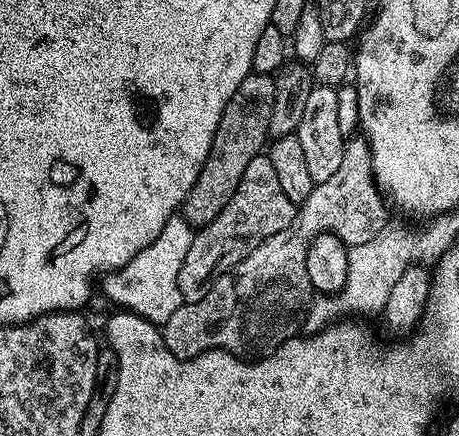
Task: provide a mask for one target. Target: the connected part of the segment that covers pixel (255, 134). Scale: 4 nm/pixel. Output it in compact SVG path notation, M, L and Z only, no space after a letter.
M252 71L244 83L236 87L236 95L228 99L224 115L220 115L220 127L216 127L208 159L192 191L182 203L180 213L190 226L201 227L212 223L212 219L216 219L216 215L228 207L228 199L232 199L248 163L252 163L252 159L256 159L267 148L268 119L272 119L272 103L275 99L274 77L269 73Z

